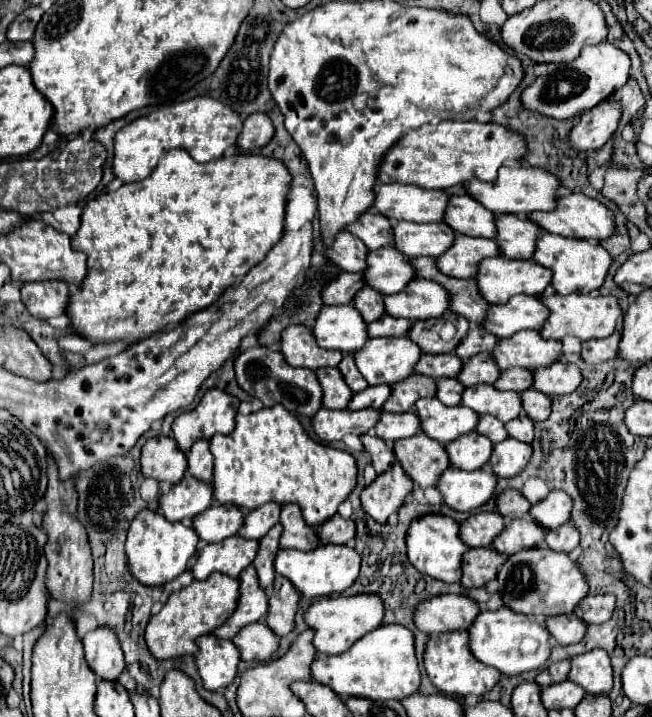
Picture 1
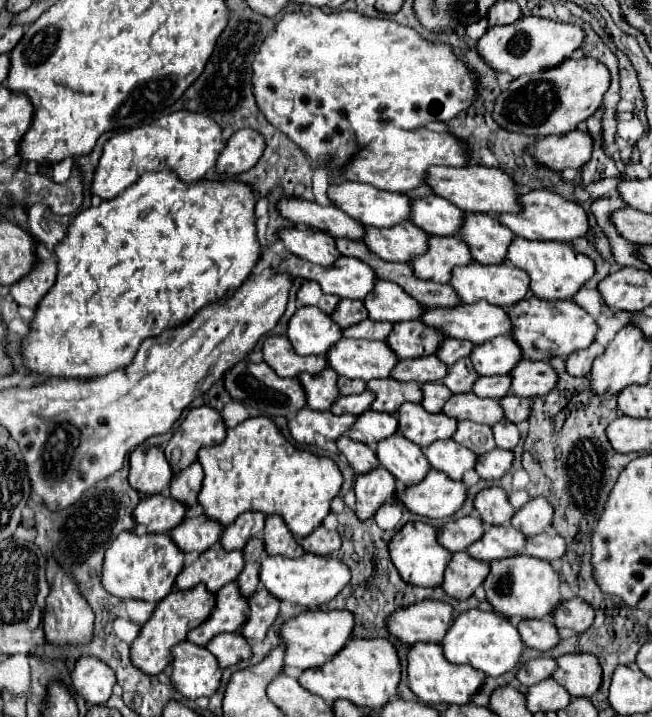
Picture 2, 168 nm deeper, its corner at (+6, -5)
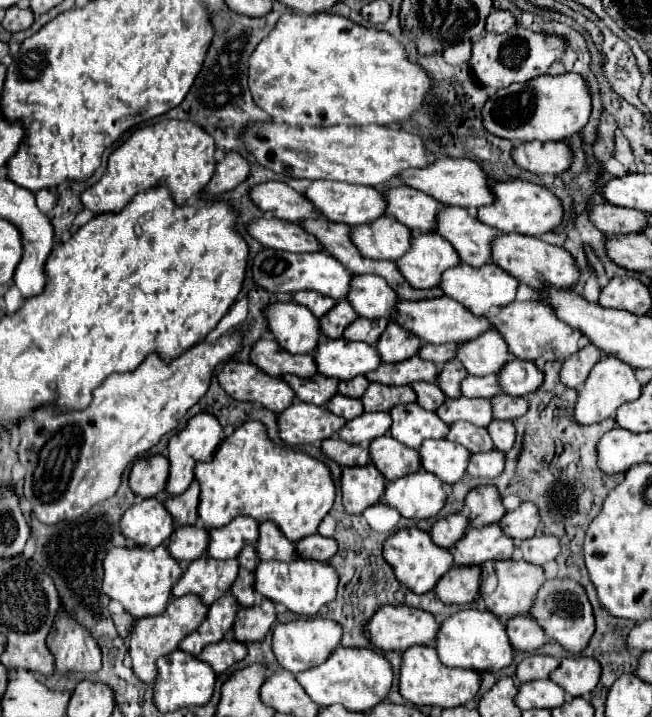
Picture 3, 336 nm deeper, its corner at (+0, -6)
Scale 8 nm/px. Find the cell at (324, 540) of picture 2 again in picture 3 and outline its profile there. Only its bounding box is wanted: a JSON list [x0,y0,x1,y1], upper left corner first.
[296,534,338,562]

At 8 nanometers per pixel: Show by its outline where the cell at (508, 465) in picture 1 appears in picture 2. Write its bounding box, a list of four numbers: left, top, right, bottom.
[476,449,512,481]

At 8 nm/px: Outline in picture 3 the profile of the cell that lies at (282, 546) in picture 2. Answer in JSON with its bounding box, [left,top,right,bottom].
[256,522,298,562]

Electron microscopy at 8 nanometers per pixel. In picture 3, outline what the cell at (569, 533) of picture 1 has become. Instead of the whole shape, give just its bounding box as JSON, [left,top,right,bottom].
[518,534,560,566]

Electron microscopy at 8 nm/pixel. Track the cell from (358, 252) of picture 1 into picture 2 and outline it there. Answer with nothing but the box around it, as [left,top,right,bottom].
[276,227,340,265]

